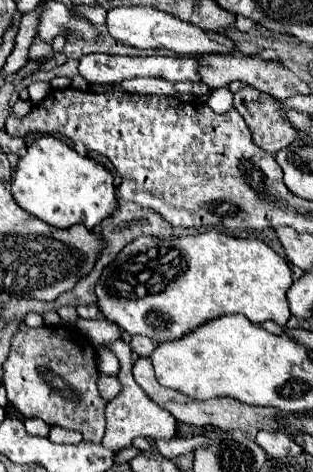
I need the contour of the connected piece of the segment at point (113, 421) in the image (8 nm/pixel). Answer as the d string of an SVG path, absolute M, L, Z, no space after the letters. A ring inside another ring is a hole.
M115 341L111 345L107 345L119 359L119 373L117 379L121 383L121 393L107 405L107 431L103 437L103 447L111 449L111 451L121 451L133 445L135 437L145 437L145 439L173 439L177 435L177 421L175 417L165 411L159 409L157 403L153 403L145 391L135 383L131 367L133 367L133 357L131 357L131 347L125 341Z

